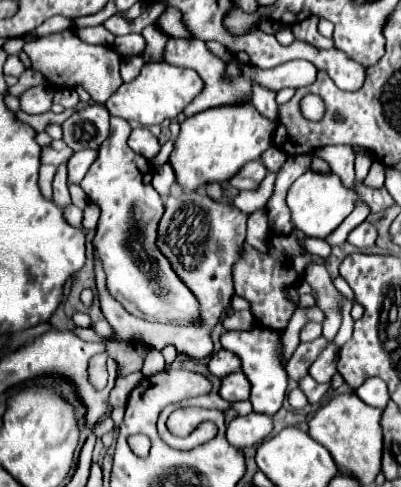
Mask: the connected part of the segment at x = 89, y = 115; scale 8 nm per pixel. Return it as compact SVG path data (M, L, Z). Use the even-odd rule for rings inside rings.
M86 105L74 111L64 123L64 141L74 149L98 149L100 143L108 137L110 113L104 105Z

